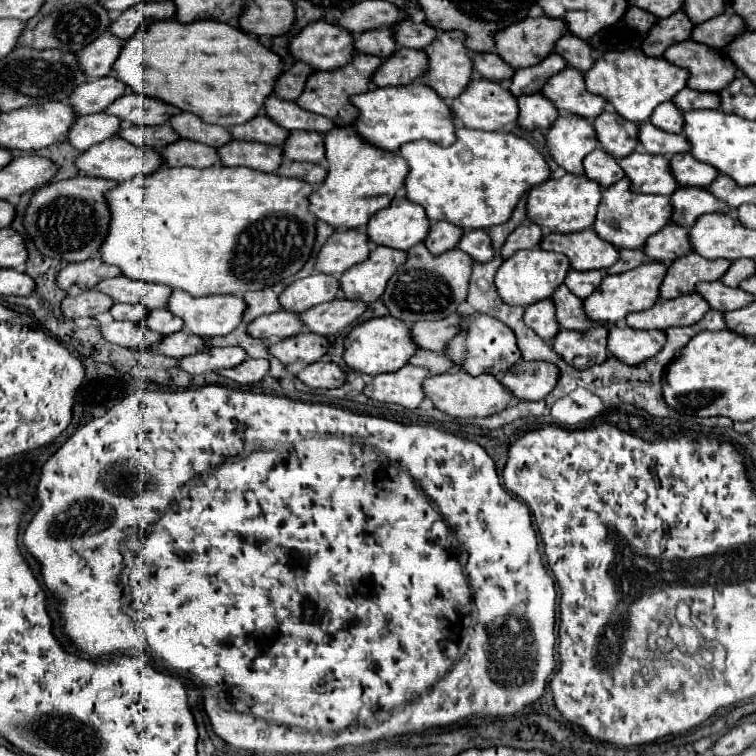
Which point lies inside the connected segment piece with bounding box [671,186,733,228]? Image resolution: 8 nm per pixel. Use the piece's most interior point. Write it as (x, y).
(689, 202)

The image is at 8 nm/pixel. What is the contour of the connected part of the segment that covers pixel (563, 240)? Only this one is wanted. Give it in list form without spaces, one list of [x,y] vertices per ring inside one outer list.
[[[593,228],[573,232],[573,234],[557,234],[549,232],[541,240],[543,250],[561,252],[571,260],[573,270],[607,270],[619,260],[619,250],[613,244],[601,240]]]

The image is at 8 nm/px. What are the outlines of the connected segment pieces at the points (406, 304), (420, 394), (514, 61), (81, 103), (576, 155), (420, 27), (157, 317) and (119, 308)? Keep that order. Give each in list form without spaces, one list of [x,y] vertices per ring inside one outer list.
[[[423,242],[413,246],[407,254],[407,262],[397,268],[383,294],[383,302],[389,308],[389,314],[407,324],[415,324],[417,320],[441,320],[457,312],[457,308],[467,298],[473,258],[465,256],[465,252],[459,248],[453,248],[441,256],[433,256]]]
[[[407,364],[397,372],[377,374],[365,386],[365,394],[379,402],[393,402],[405,408],[417,408],[425,400],[423,380],[427,376],[429,376],[427,368]]]
[[[523,18],[509,28],[497,32],[495,52],[507,60],[513,68],[525,68],[539,64],[551,50],[557,40],[567,32],[563,20],[557,18]]]
[[[105,76],[95,82],[85,82],[69,96],[69,104],[77,114],[95,114],[103,112],[109,104],[113,104],[119,96],[127,94],[129,88],[121,84],[115,76]]]
[[[563,114],[547,132],[547,148],[553,160],[571,174],[583,174],[583,158],[599,146],[595,128],[583,116]]]
[[[409,18],[401,20],[401,22],[395,24],[391,30],[393,30],[393,34],[395,34],[397,44],[407,46],[407,48],[417,48],[417,50],[425,50],[425,48],[431,44],[431,40],[437,38],[435,28],[431,28],[431,26],[425,24],[425,22],[415,24],[415,22],[409,20]]]
[[[159,308],[159,310],[149,312],[149,316],[145,320],[145,326],[151,328],[153,332],[159,332],[159,334],[167,336],[167,334],[173,334],[177,330],[183,330],[183,320],[173,316],[167,308]]]
[[[113,304],[113,308],[109,310],[111,316],[115,320],[131,320],[131,322],[143,322],[147,316],[145,306],[141,304]]]

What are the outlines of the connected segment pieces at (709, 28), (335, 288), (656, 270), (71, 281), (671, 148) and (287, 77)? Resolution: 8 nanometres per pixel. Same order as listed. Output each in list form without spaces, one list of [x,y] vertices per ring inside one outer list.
[[[725,12],[713,20],[707,20],[703,24],[697,24],[693,28],[693,34],[691,38],[701,42],[701,44],[707,44],[711,48],[719,48],[719,50],[725,50],[729,46],[729,42],[739,36],[741,32],[745,32],[745,22],[733,14],[733,12]]]
[[[315,272],[303,280],[293,282],[289,288],[285,288],[279,296],[279,302],[281,302],[283,310],[301,314],[321,302],[335,300],[339,290],[341,290],[341,286],[335,276],[325,276],[325,274]]]
[[[647,260],[647,262],[639,264],[637,268],[627,270],[623,274],[605,276],[605,280],[599,284],[599,288],[595,288],[595,292],[583,300],[587,316],[595,322],[615,324],[615,322],[623,320],[629,312],[639,312],[639,310],[651,308],[659,298],[659,288],[661,288],[661,280],[665,278],[665,272],[667,272],[667,266],[663,262]]]
[[[89,258],[85,262],[67,264],[57,276],[57,286],[63,290],[69,290],[71,286],[79,286],[81,290],[91,290],[101,280],[107,280],[111,276],[113,276],[113,266],[105,264],[101,258]]]
[[[645,122],[639,126],[639,142],[643,144],[645,152],[649,154],[681,154],[689,152],[689,140],[685,140],[683,134],[669,134],[653,126],[651,122]]]
[[[295,62],[289,70],[285,70],[275,86],[275,94],[283,100],[297,100],[305,88],[305,80],[315,72],[315,68],[309,68],[305,62]]]

